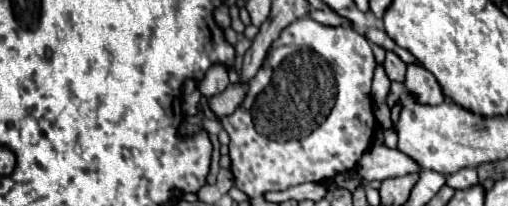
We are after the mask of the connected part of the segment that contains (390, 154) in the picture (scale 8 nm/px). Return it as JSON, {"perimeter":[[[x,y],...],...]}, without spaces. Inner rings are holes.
{"perimeter":[[[373,145],[363,155],[357,167],[357,173],[365,181],[375,181],[375,179],[383,181],[391,177],[403,177],[409,173],[417,173],[417,171],[421,169],[419,165],[415,165],[415,161],[411,161],[411,157],[407,157],[399,149],[389,149],[385,145]]]}

